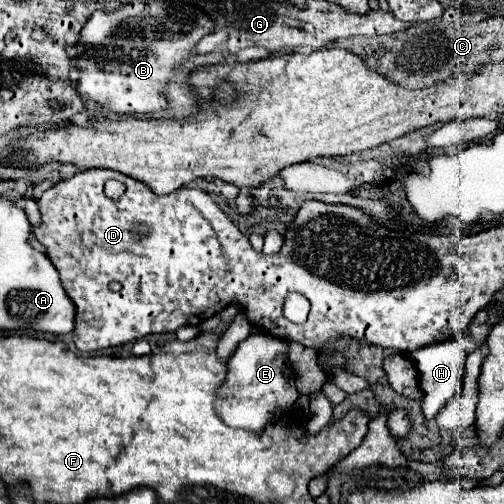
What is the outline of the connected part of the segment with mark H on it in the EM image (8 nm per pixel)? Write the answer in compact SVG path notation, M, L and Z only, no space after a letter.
M446 340L444 344L430 344L428 348L420 348L420 350L412 352L410 356L412 356L412 360L420 372L420 388L424 392L424 398L422 398L424 416L428 420L432 420L460 392L468 354L462 350L458 340Z

